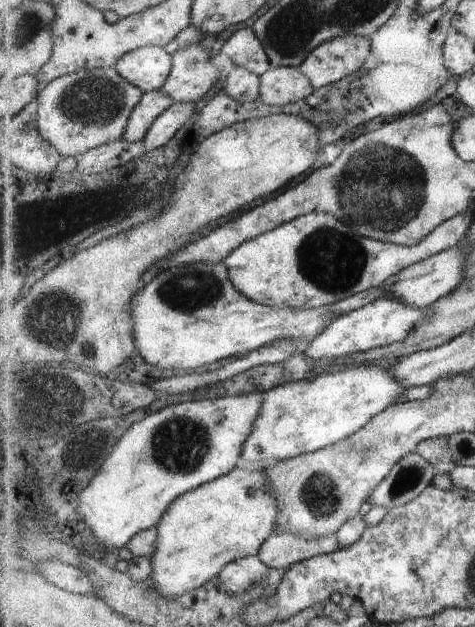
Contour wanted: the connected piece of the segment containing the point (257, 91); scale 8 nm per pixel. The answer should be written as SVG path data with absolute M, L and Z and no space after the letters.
M240 66L226 77L223 86L226 94L241 102L261 97L261 76Z

